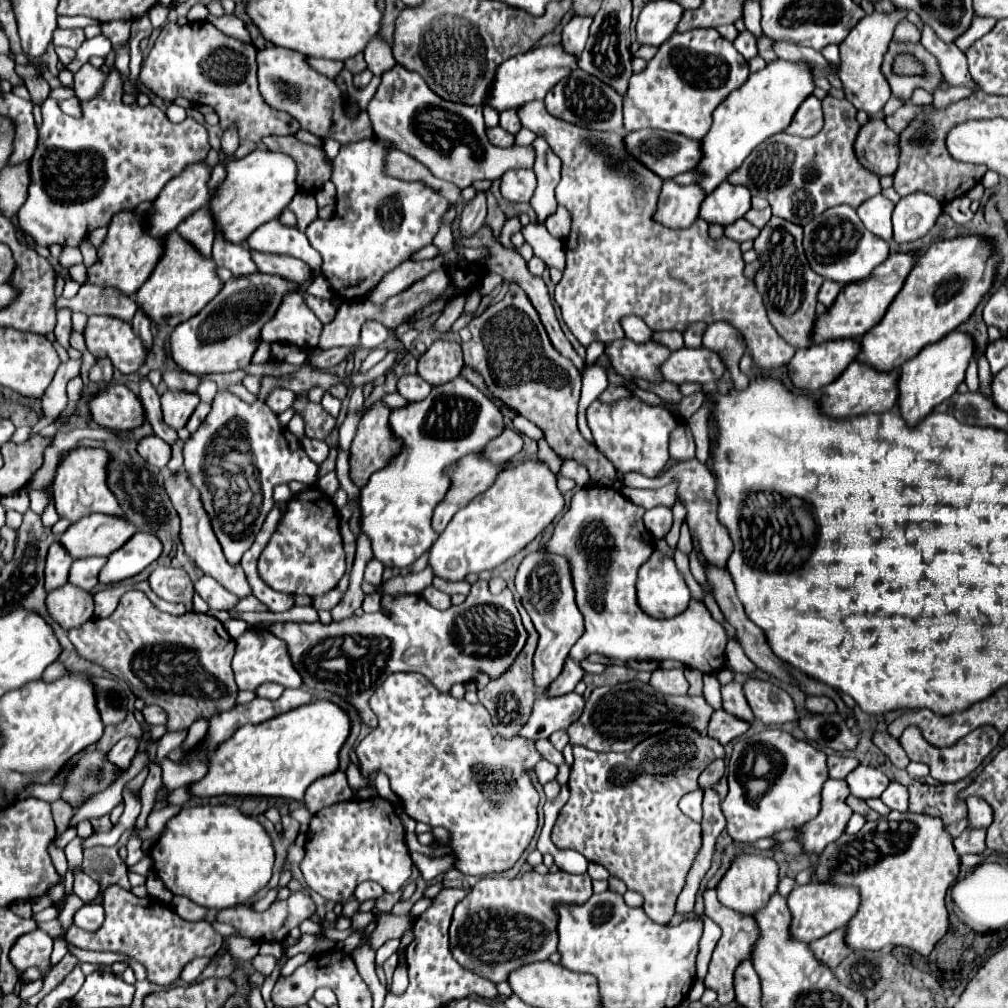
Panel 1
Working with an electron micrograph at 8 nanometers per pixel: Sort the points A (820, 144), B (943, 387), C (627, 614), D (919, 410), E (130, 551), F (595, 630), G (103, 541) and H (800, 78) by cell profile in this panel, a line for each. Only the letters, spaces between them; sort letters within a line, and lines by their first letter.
A
B D
C F
E
G
H

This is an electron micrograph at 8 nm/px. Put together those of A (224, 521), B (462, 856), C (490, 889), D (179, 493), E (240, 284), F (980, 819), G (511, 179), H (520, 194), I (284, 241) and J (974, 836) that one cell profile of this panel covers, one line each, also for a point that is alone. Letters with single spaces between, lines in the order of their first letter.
A
B
C
D
E
F
G H
I
J

